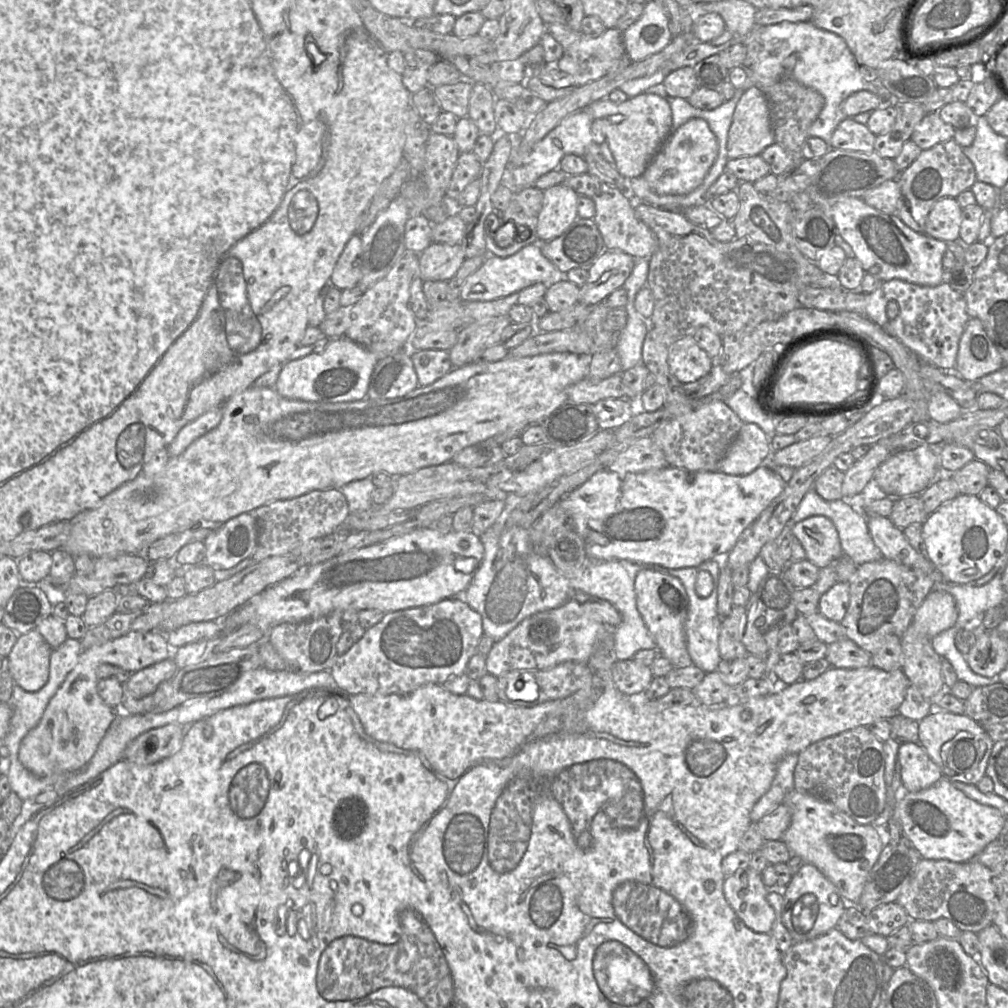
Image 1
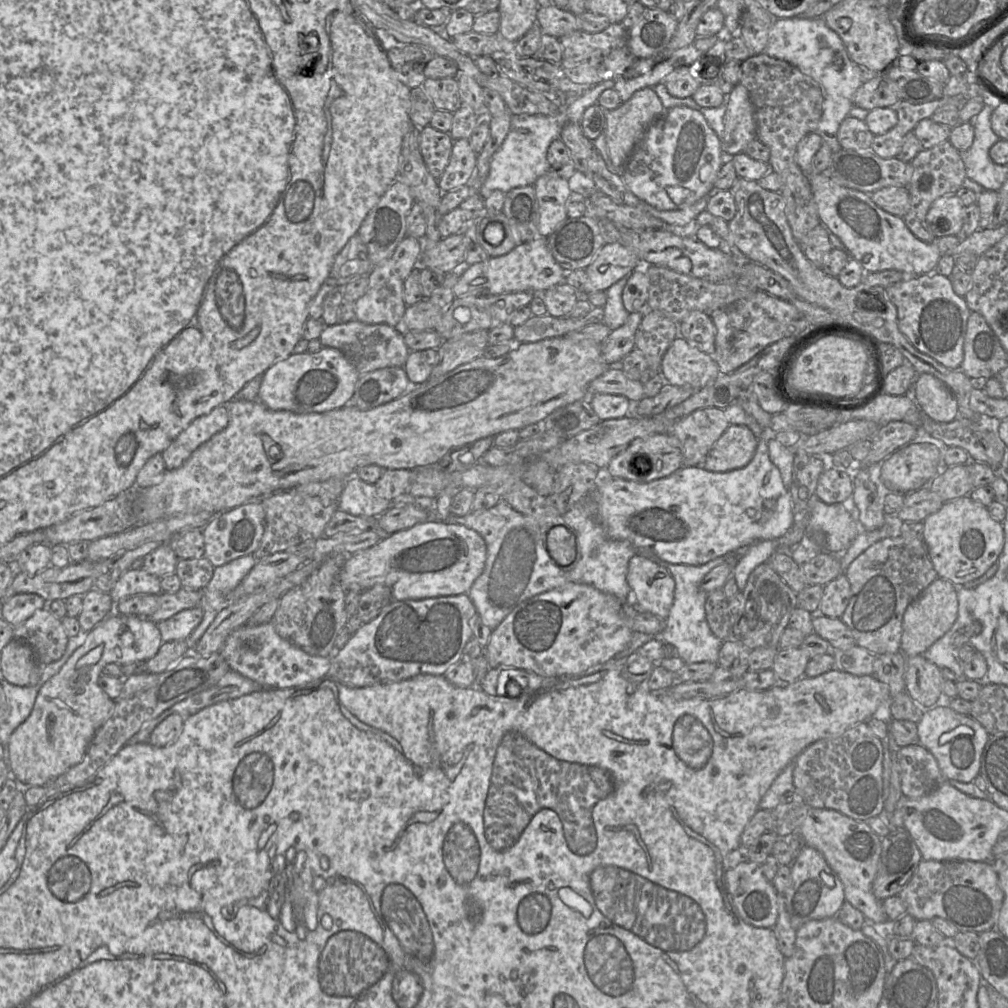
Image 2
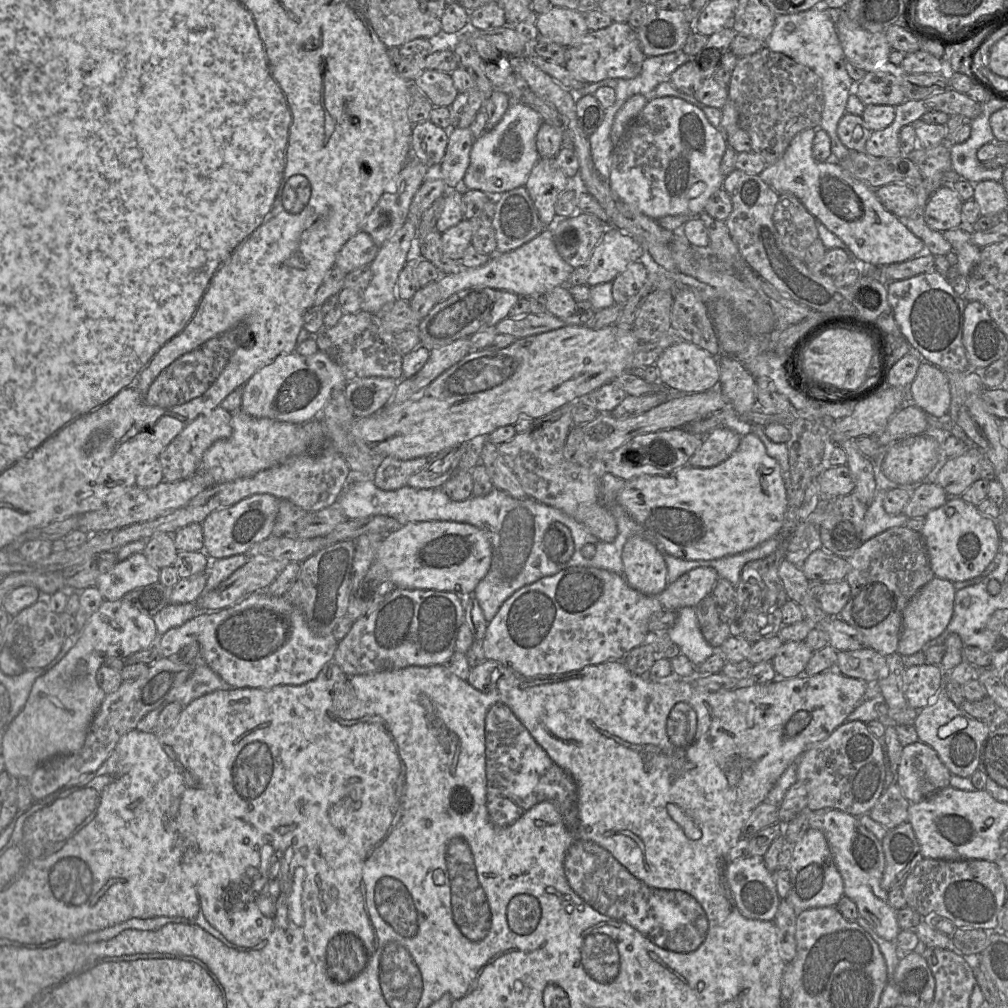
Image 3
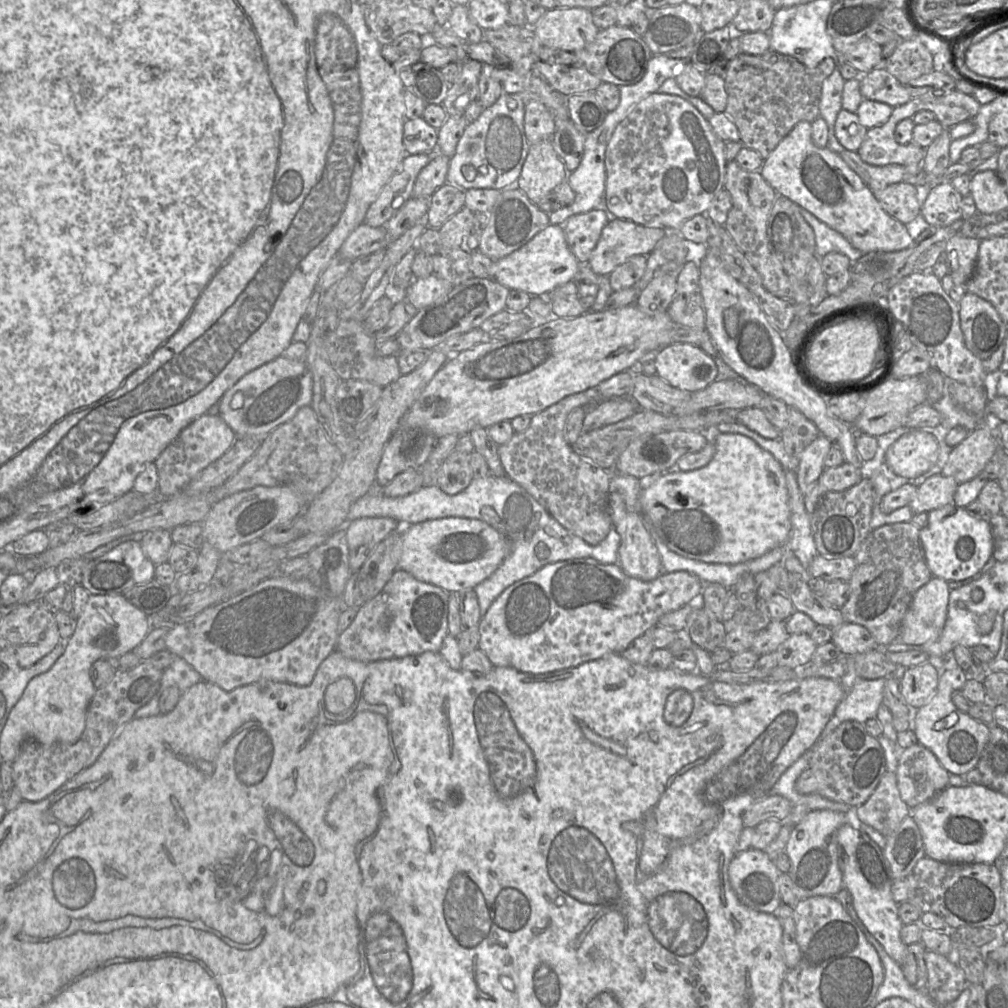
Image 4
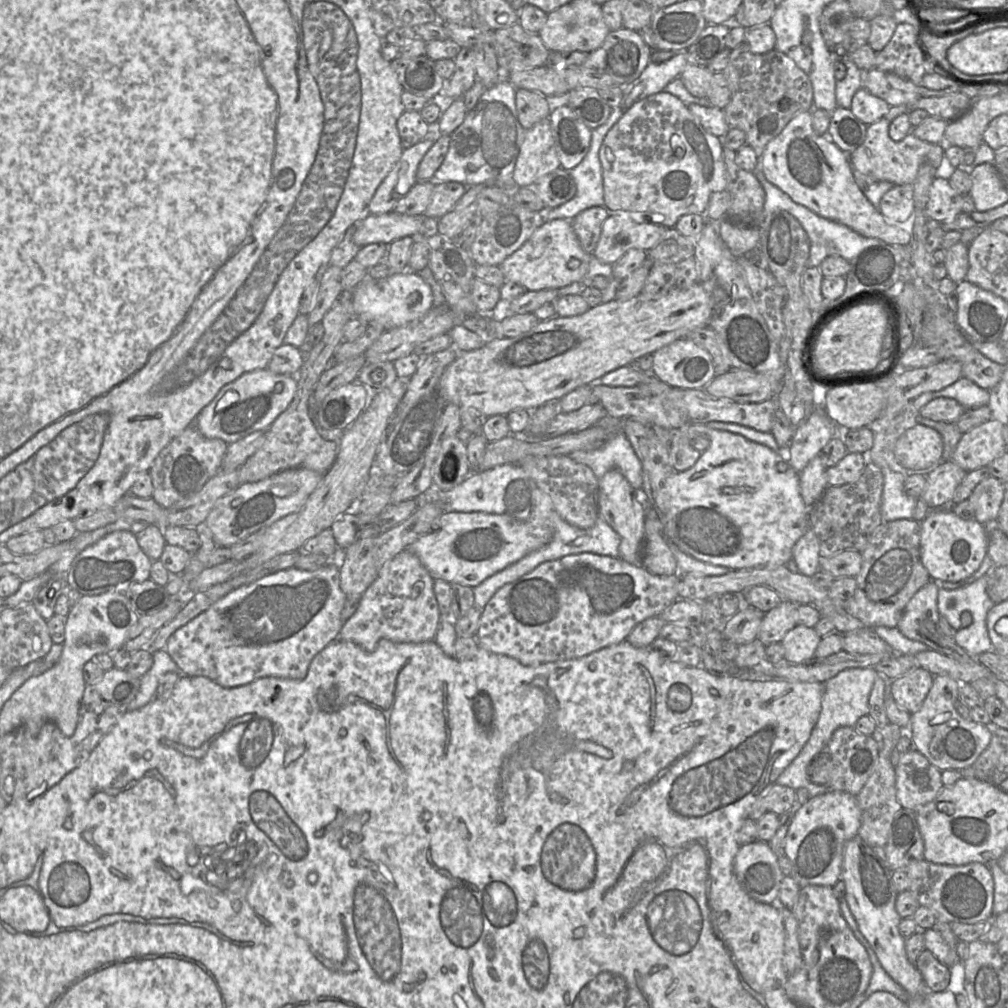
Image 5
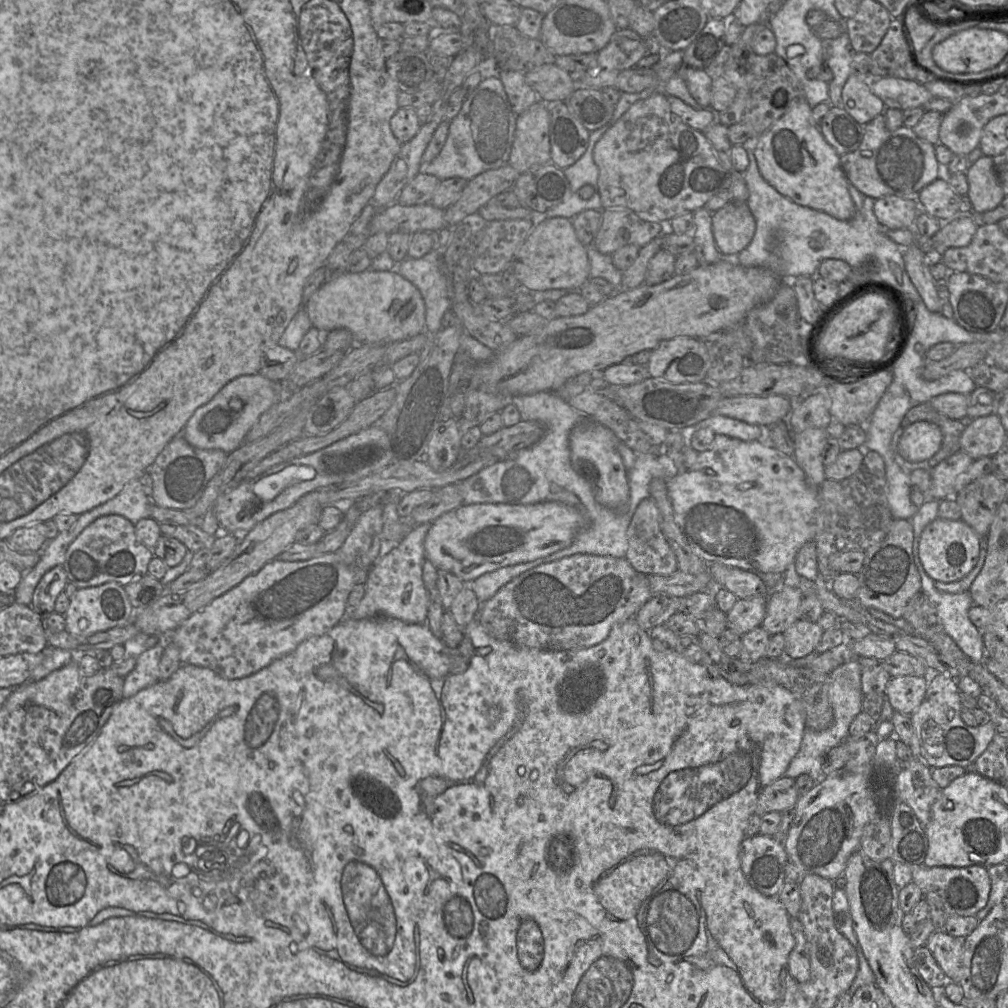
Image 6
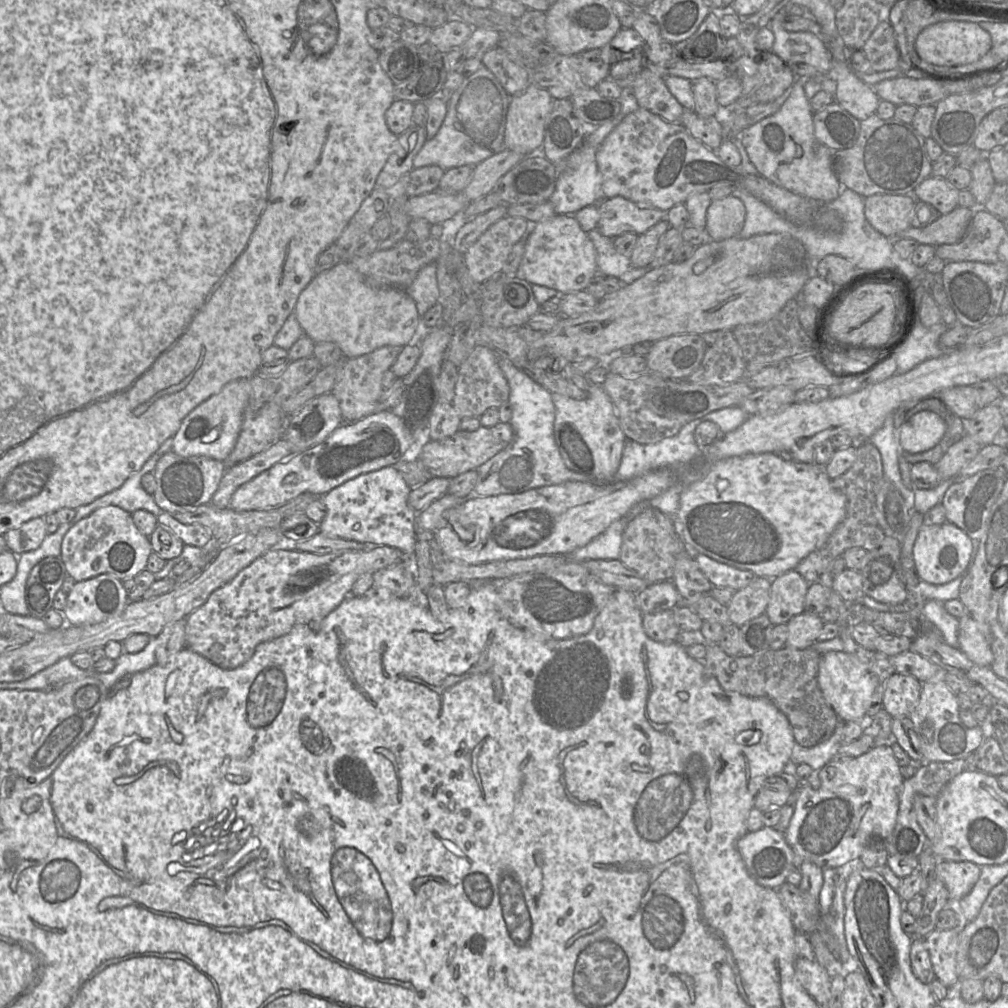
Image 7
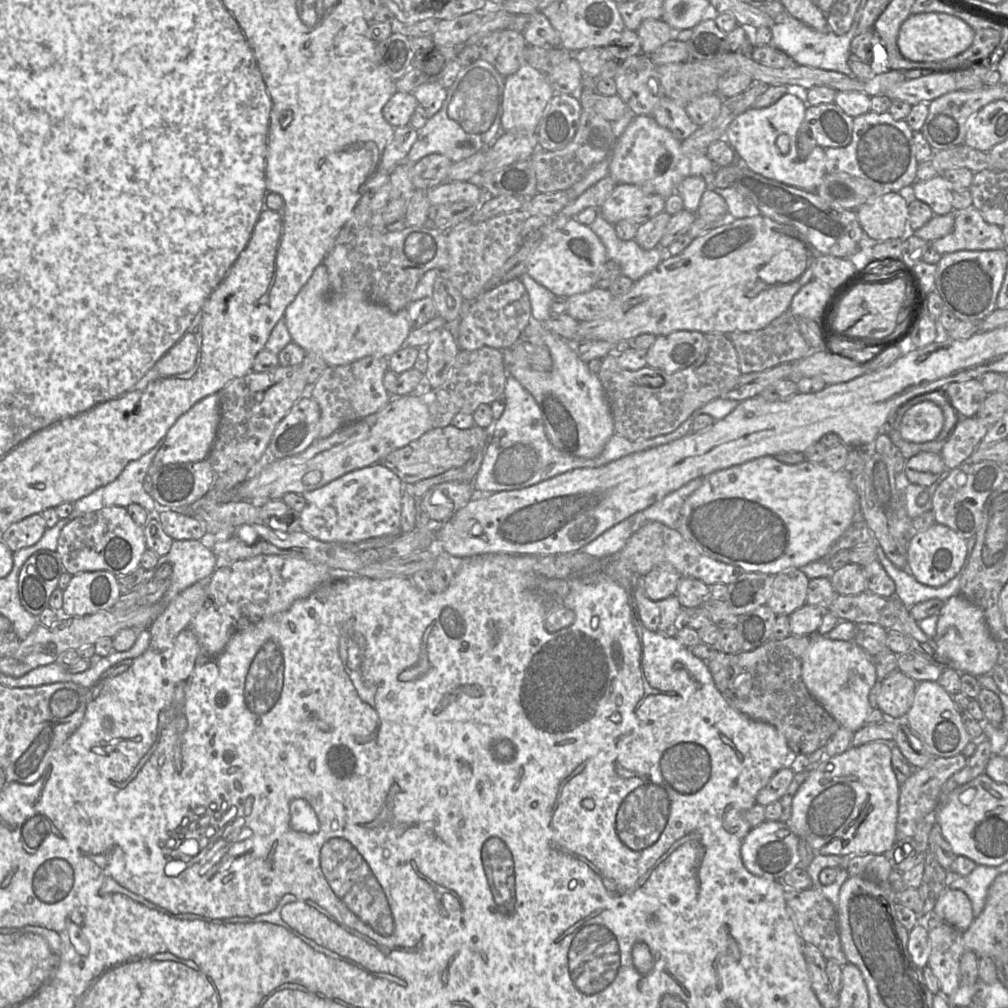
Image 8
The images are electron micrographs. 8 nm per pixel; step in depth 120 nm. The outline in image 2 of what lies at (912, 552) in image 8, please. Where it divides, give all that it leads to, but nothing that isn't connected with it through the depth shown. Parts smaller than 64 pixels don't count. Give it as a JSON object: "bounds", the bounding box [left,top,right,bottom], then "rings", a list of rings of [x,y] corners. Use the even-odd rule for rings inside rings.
{"bounds":[923,495,1003,586],"rings":[[[969,495],[944,502],[941,508],[927,516],[923,523],[923,541],[938,577],[947,579],[955,586],[963,586],[965,583],[982,576],[997,561],[1003,550],[1002,523],[991,516],[987,506],[974,501]]]}

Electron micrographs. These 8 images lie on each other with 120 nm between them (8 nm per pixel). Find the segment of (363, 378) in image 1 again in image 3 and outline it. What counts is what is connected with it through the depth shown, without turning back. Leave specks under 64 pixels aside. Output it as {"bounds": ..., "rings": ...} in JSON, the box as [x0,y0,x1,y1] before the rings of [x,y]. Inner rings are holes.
{"bounds":[240,350,347,423],"rings":[[[319,350],[311,356],[280,355],[244,384],[240,409],[257,418],[305,423],[319,417],[333,390],[344,390],[347,382],[341,367]]]}

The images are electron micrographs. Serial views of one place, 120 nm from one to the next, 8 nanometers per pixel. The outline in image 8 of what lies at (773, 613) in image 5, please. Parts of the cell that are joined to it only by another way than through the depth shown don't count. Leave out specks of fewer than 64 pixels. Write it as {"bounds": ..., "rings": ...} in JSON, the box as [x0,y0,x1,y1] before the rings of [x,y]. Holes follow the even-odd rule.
{"bounds":[766,569,808,616],"rings":[[[787,569],[776,574],[766,605],[777,616],[790,616],[806,604],[808,584],[808,577],[800,569]]]}

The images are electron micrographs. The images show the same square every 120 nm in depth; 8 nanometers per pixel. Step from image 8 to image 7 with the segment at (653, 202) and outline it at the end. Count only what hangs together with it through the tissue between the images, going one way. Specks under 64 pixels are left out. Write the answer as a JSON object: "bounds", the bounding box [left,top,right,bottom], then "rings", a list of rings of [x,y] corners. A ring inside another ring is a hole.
{"bounds":[598,196,666,239],"rings":[[[622,196],[605,198],[598,203],[598,207],[598,230],[613,239],[624,232],[643,234],[666,218],[665,211]]]}

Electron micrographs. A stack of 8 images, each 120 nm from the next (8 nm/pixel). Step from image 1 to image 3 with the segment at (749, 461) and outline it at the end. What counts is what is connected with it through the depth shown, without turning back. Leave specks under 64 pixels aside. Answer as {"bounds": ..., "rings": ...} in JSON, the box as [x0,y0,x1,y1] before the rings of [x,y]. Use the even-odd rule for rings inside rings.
{"bounds":[688,426,741,467],"rings":[[[724,426],[708,433],[688,465],[693,467],[713,467],[728,459],[739,447],[741,435]]]}

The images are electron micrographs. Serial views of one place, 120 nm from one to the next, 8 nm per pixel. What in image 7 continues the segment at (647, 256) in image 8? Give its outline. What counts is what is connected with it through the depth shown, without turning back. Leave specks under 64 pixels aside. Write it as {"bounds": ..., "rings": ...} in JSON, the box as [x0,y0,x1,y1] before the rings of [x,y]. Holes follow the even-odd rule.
{"bounds":[587,228,650,285],"rings":[[[598,228],[587,232],[597,251],[598,272],[606,277],[616,277],[629,285],[642,277],[650,267],[635,267],[631,259],[619,253],[613,238],[604,236]]]}

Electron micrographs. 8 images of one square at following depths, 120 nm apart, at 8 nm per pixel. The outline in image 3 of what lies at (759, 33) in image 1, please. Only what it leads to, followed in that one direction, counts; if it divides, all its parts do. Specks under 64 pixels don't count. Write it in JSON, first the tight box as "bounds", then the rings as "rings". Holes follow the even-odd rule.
{"bounds":[765,5,856,160],"rings":[[[816,5],[803,12],[776,15],[774,28],[765,42],[765,47],[807,66],[821,78],[824,105],[820,128],[830,137],[832,160],[844,159],[851,151],[841,143],[837,127],[840,119],[846,113],[848,97],[854,92],[856,84],[845,69],[847,59],[838,39],[834,13],[822,5]]]}

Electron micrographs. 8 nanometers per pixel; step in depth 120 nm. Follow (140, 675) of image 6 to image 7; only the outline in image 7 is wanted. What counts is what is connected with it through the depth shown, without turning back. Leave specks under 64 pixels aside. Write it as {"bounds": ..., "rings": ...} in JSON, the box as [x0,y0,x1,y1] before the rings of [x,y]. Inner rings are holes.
{"bounds":[95,638,156,687],"rings":[[[151,638],[145,648],[137,653],[122,653],[115,661],[114,669],[108,673],[95,673],[106,687],[112,687],[117,681],[126,675],[148,670],[156,664],[155,661],[156,640]]]}

